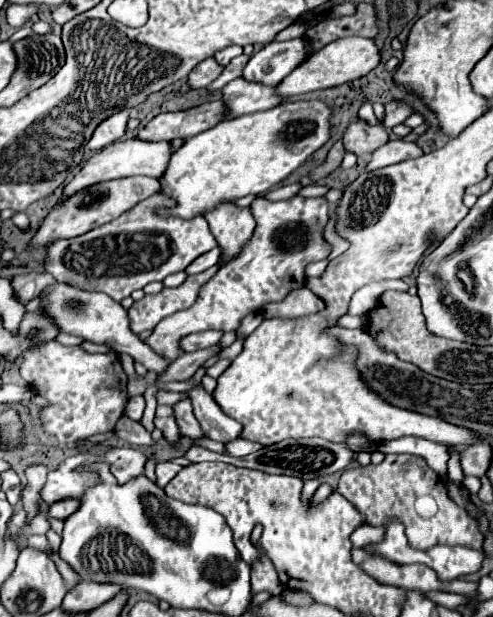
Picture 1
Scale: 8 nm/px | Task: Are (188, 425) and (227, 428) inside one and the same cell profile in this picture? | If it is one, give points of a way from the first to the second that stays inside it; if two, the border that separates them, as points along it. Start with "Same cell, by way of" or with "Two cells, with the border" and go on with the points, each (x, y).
Two cells, with the border (187, 397), (192, 401), (195, 417), (198, 419), (198, 422), (202, 427), (204, 436)

